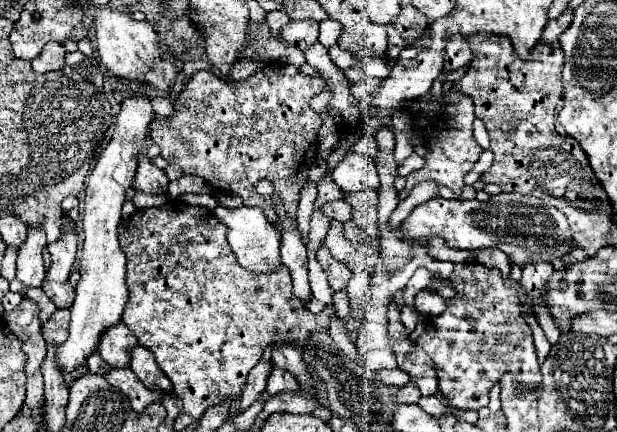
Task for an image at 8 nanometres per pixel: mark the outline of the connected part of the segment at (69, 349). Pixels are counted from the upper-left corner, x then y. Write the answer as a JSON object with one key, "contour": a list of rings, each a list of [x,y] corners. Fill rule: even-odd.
{"contour":[[[132,95],[122,101],[118,123],[114,135],[102,155],[98,157],[88,183],[86,183],[86,199],[84,199],[84,245],[80,257],[80,283],[76,287],[76,299],[70,307],[72,321],[68,339],[58,347],[58,365],[62,371],[72,371],[82,365],[92,351],[98,347],[100,331],[112,327],[120,321],[122,311],[128,299],[128,287],[124,281],[126,275],[126,257],[118,243],[118,223],[122,217],[122,205],[126,201],[126,191],[134,183],[138,155],[148,143],[150,123],[156,113],[152,109],[152,99],[146,95]]]}

